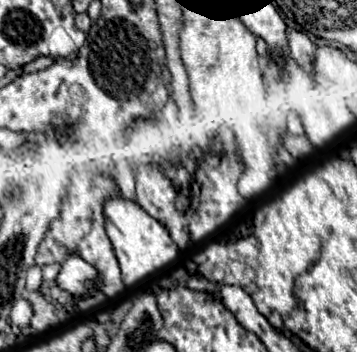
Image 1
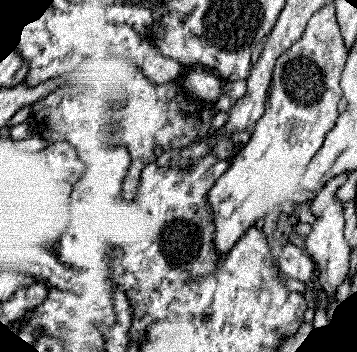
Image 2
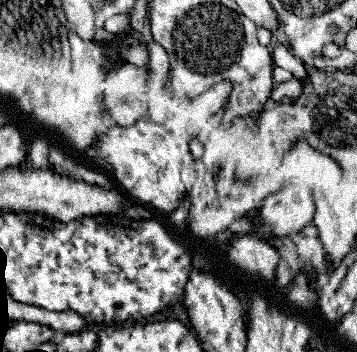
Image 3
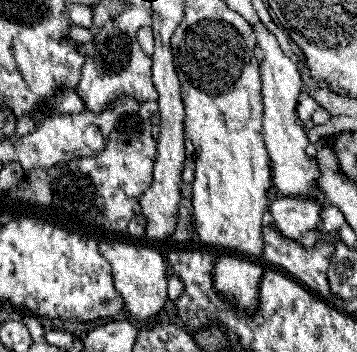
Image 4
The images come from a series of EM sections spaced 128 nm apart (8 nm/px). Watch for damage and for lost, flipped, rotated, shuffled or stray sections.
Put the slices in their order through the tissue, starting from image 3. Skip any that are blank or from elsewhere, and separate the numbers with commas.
3, 4, 2, 1

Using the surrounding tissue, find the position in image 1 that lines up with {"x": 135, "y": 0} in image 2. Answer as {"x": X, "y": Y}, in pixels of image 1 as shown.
{"x": 41, "y": 108}

